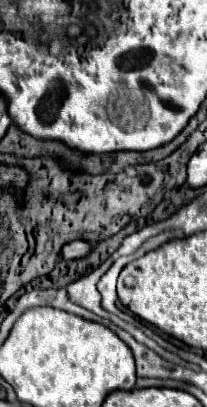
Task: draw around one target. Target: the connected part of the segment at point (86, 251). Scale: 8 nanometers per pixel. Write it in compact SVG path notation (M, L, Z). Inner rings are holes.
M72 241L72 243L62 247L62 257L80 259L80 257L90 255L90 251L92 251L92 245L88 241Z

